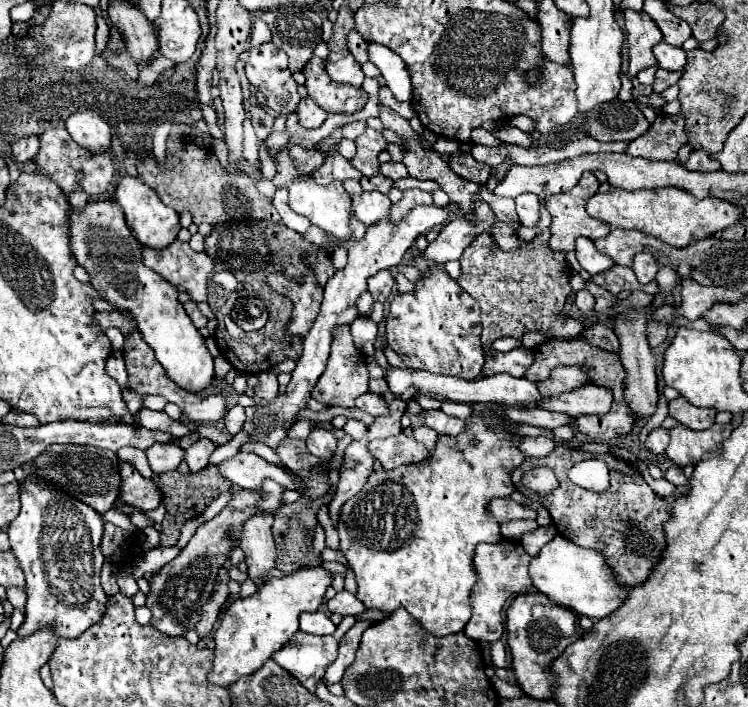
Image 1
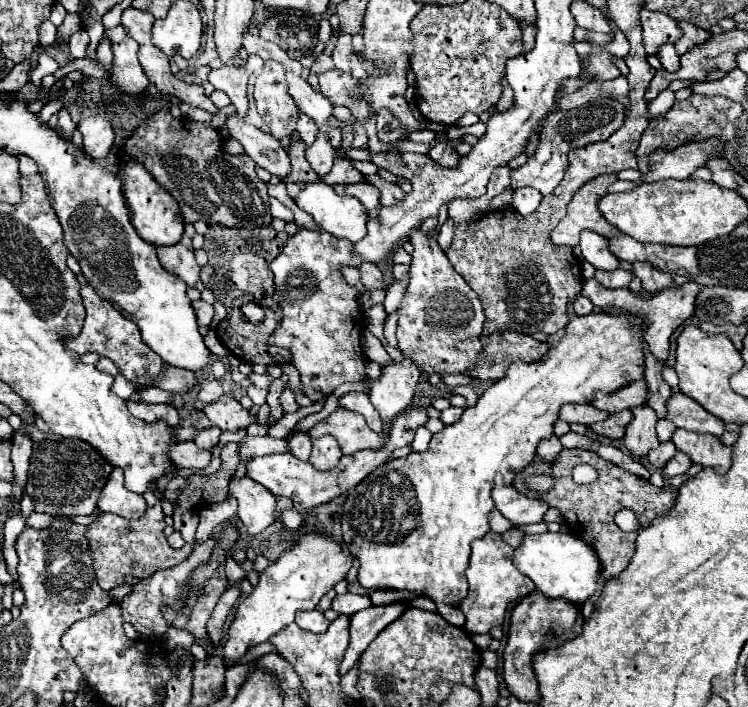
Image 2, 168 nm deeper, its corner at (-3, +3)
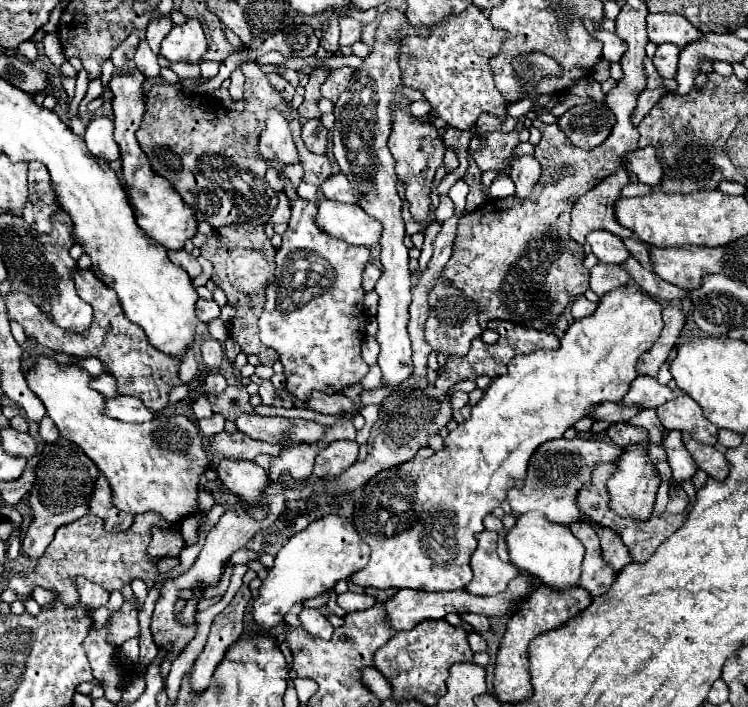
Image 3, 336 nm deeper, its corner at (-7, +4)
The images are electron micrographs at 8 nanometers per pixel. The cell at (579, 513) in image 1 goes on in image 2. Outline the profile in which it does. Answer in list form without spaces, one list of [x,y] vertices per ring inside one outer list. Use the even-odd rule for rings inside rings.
[[[563,449],[561,457],[557,459],[557,463],[553,465],[543,465],[539,459],[535,459],[523,473],[517,473],[513,485],[523,491],[525,495],[537,495],[539,499],[543,499],[549,507],[557,507],[563,517],[565,517],[565,523],[569,525],[569,531],[571,535],[583,539],[585,543],[589,543],[597,555],[599,555],[599,561],[603,565],[601,569],[601,575],[605,579],[611,579],[611,577],[617,577],[631,561],[631,557],[635,555],[635,539],[637,539],[637,533],[631,531],[631,533],[625,533],[621,531],[613,517],[619,509],[631,509],[635,511],[637,515],[637,521],[639,521],[639,529],[645,529],[649,527],[655,519],[659,517],[665,517],[671,513],[675,501],[677,501],[677,493],[669,491],[669,489],[659,489],[655,485],[651,485],[649,481],[637,477],[637,475],[631,475],[629,471],[605,461],[599,457],[593,451],[587,451],[587,449]],[[579,463],[587,463],[587,465],[593,465],[597,471],[600,472],[600,480],[592,485],[577,485],[573,479],[571,479],[571,469]],[[541,473],[547,473],[551,475],[555,481],[553,481],[553,489],[547,491],[547,493],[535,493],[531,491],[527,485],[525,485],[525,477],[527,475],[541,475]]]

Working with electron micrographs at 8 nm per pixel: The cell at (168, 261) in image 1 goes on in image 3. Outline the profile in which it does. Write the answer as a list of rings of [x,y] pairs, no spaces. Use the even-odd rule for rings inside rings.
[[[185,250],[169,252],[169,260],[171,260],[173,264],[177,264],[177,266],[185,268],[185,270],[187,270],[187,274],[189,274],[191,278],[197,278],[197,276],[201,274],[201,266],[199,266],[199,262],[197,262],[189,252],[185,252]]]

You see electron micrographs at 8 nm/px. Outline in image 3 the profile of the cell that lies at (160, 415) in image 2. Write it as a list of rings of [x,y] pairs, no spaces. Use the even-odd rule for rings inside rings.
[[[133,396],[109,398],[107,400],[107,414],[111,418],[131,422],[131,424],[151,422],[157,416],[157,412],[153,412],[149,408],[143,408],[143,402],[139,398],[133,398]]]

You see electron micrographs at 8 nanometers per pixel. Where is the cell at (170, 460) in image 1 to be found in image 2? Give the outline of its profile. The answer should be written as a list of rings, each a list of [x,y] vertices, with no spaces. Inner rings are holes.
[[[183,441],[171,447],[171,459],[177,467],[195,467],[205,469],[211,463],[213,449],[197,449],[193,441]]]

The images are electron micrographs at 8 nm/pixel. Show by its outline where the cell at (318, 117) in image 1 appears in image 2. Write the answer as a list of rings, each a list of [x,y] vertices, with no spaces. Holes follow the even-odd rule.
[[[301,113],[297,119],[297,131],[299,131],[299,137],[305,145],[313,145],[319,129],[315,129],[315,121],[311,121],[311,117]]]

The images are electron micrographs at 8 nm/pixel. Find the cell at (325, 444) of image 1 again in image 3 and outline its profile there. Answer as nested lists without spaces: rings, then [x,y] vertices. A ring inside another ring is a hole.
[[[347,440],[331,442],[315,458],[313,474],[315,476],[337,476],[357,462],[357,454],[359,454],[357,442],[347,442]]]

